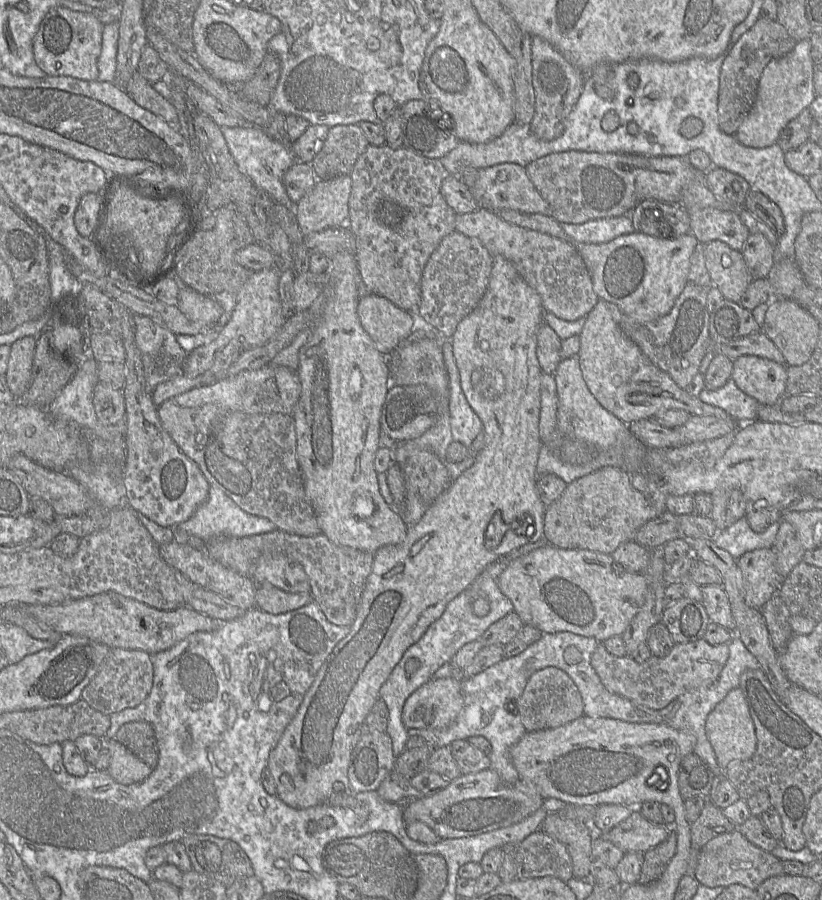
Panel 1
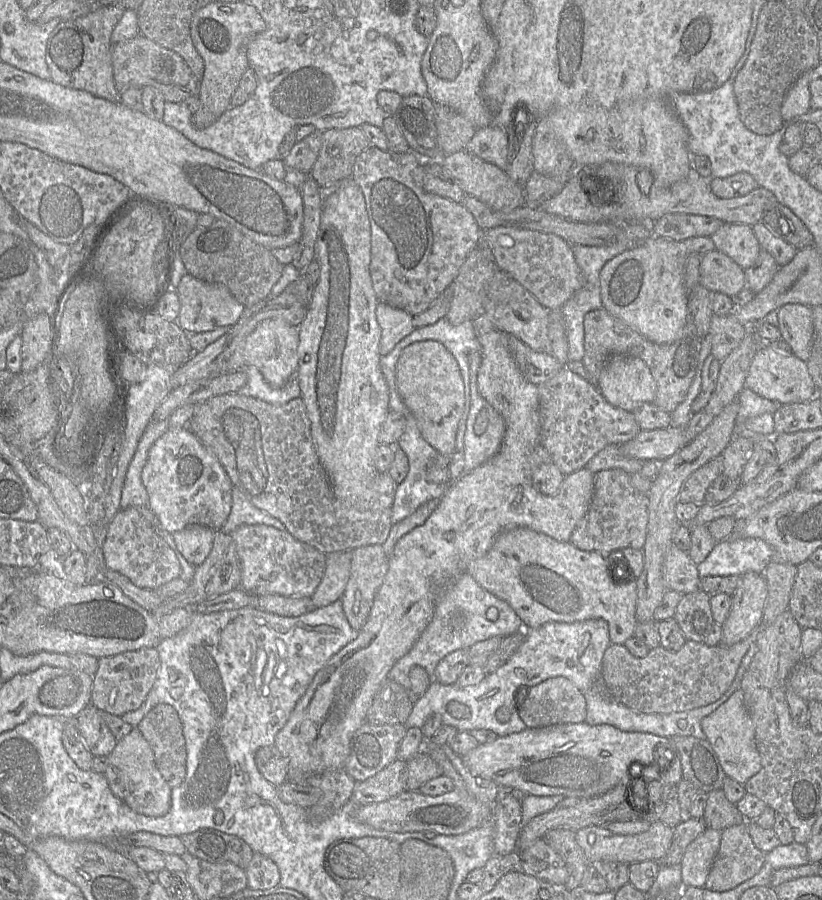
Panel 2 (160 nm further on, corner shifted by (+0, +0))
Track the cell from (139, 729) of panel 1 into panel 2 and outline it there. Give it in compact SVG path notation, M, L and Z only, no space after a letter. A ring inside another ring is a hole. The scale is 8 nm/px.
M157 704L137 725L150 745L156 766L171 788L186 776L186 743L177 711L168 704Z

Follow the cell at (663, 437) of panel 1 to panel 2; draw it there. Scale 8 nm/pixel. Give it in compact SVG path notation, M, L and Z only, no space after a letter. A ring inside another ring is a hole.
M566 366L537 386L541 443L565 476L585 468L589 460L607 445L623 444L640 432L632 412L611 405L594 384L571 372Z

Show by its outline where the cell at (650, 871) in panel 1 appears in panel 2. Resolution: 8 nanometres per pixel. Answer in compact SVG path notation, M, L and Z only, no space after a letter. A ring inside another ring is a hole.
M685 817L674 829L671 846L665 857L659 862L660 866L672 866L680 864L686 848L699 835L701 835L707 826L703 820Z

